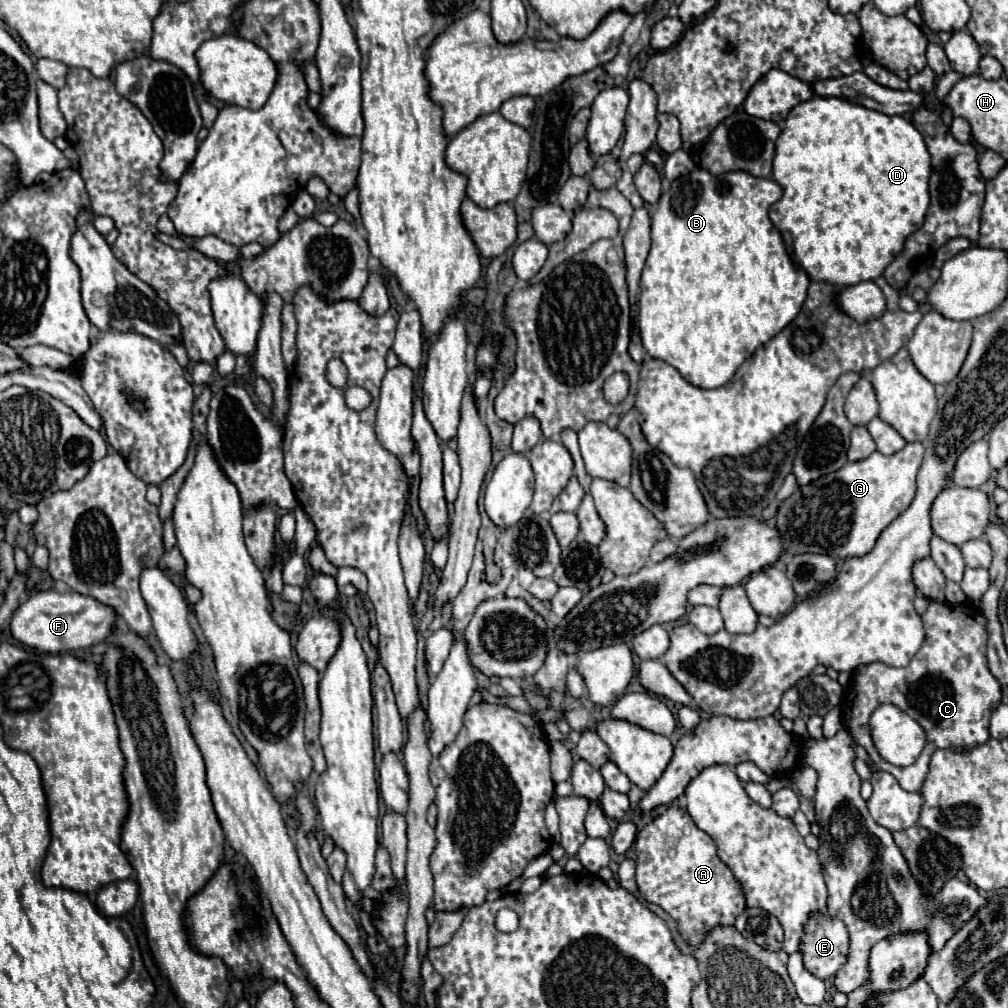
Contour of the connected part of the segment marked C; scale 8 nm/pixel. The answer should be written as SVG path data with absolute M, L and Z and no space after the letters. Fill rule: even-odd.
M931 601L927 607L927 613L923 615L923 625L925 625L925 641L923 647L919 649L919 653L911 659L911 663L907 667L887 667L883 663L869 663L869 665L861 665L859 669L853 671L853 687L849 693L849 697L843 699L841 703L841 711L843 711L843 725L847 731L851 731L851 735L855 737L855 741L859 745L863 745L869 753L869 757L873 759L873 771L887 771L891 773L899 785L905 791L919 791L925 777L927 777L927 769L929 769L929 759L933 755L935 749L951 749L951 751L969 751L977 745L983 745L989 741L989 719L991 713L995 711L995 707L1001 703L1001 685L999 681L991 675L989 667L987 667L987 619L983 617L983 613L971 605L949 605L949 603L935 603ZM883 703L891 703L895 707L899 707L901 711L905 711L909 717L913 717L927 733L927 743L925 749L921 751L919 759L909 765L909 767L895 767L891 763L887 763L885 759L879 757L877 749L871 743L871 733L867 731L869 727L869 715Z

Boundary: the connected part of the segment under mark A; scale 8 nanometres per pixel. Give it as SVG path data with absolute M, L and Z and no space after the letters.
M671 805L663 815L637 833L637 889L639 893L659 907L663 907L679 925L683 939L697 947L699 939L719 923L733 925L745 905L745 893L733 871L719 859L715 841L703 833L689 813Z

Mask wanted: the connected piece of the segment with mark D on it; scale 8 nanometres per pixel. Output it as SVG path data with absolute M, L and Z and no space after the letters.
M811 97L809 101L803 101L795 105L789 111L789 117L785 121L785 129L781 131L779 139L775 141L775 157L773 157L773 179L783 187L783 197L771 205L769 219L773 225L781 231L787 253L795 257L795 261L805 269L809 279L813 281L827 281L839 287L851 287L861 281L873 281L877 279L883 269L895 259L895 255L903 249L903 243L907 235L915 233L925 219L927 207L929 207L929 175L931 175L931 155L927 151L927 145L923 141L923 135L913 127L913 123L901 115L883 115L879 111L871 111L863 105L841 101L835 97Z

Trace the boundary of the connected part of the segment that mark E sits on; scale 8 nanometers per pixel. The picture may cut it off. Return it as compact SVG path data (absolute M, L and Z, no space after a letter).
M813 913L803 925L801 953L805 969L819 977L833 977L849 955L849 933L841 919L827 913Z

